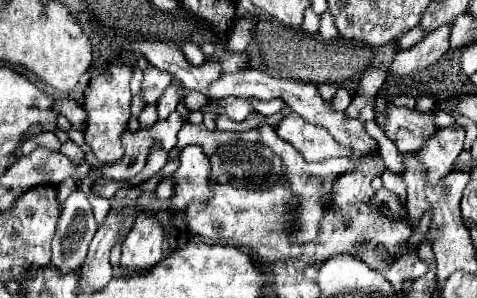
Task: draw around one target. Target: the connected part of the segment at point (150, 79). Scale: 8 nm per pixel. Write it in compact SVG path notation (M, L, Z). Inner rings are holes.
M147 67L143 71L143 75L145 75L145 79L143 79L143 97L145 97L147 103L155 105L161 99L161 95L165 93L165 89L173 83L173 77L169 77L169 73L159 71L155 67Z

